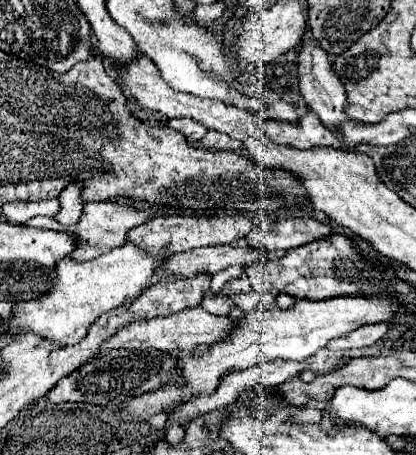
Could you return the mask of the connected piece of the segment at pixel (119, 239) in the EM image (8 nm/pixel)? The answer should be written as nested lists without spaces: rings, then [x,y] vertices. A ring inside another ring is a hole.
[[[99,201],[99,203],[85,203],[83,207],[83,213],[81,213],[81,219],[71,225],[71,227],[65,227],[61,225],[57,231],[65,231],[69,235],[73,235],[77,239],[77,245],[75,249],[69,253],[69,259],[73,261],[87,261],[87,259],[93,259],[97,255],[103,255],[107,251],[111,251],[113,247],[121,247],[127,243],[127,233],[129,229],[153,219],[155,215],[147,213],[147,211],[137,211],[137,209],[131,209],[127,205],[121,205],[121,203],[113,203],[113,201]]]

